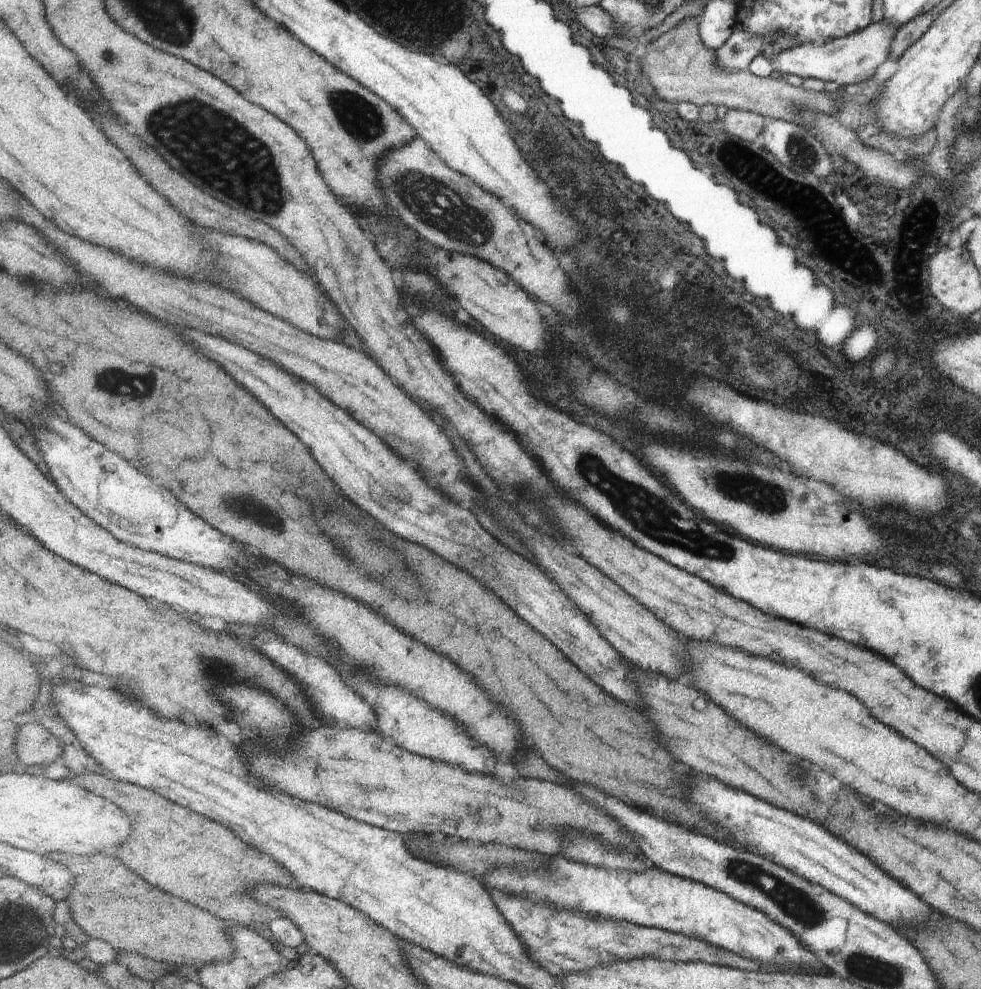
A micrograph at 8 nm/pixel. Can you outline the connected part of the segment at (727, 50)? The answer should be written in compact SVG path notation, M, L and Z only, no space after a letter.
M736 29L732 32L732 36L715 51L714 63L724 72L747 70L748 64L757 55L764 54L767 47L778 43L781 39L795 41L796 36L786 34L784 30L767 36L756 36L750 30Z

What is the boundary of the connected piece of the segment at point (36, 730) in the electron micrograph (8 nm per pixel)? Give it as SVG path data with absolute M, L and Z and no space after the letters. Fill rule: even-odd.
M28 724L20 730L20 756L24 764L54 764L67 750L65 742L42 724Z

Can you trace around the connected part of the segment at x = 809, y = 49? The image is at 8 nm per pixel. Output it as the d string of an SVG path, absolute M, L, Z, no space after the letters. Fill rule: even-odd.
M881 18L873 21L861 32L830 40L822 44L800 44L782 51L774 52L774 56L767 56L766 60L773 66L773 70L779 74L792 74L800 78L818 78L823 82L837 82L845 88L851 84L858 84L868 80L876 74L878 66L888 59L892 38L897 32L888 20Z

